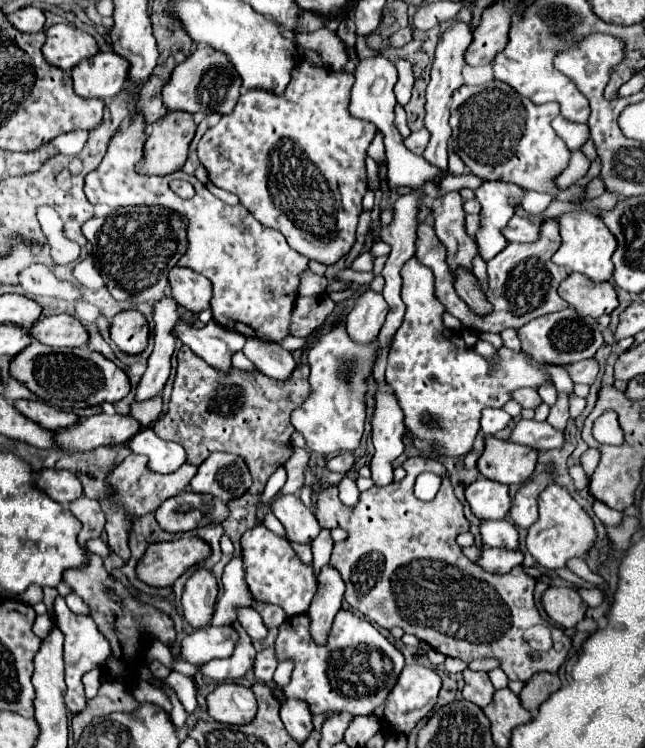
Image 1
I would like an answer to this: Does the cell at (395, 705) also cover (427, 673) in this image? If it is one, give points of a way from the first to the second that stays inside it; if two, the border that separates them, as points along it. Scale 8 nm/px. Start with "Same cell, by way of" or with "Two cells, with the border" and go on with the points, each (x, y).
Same cell, by way of (415, 692)

